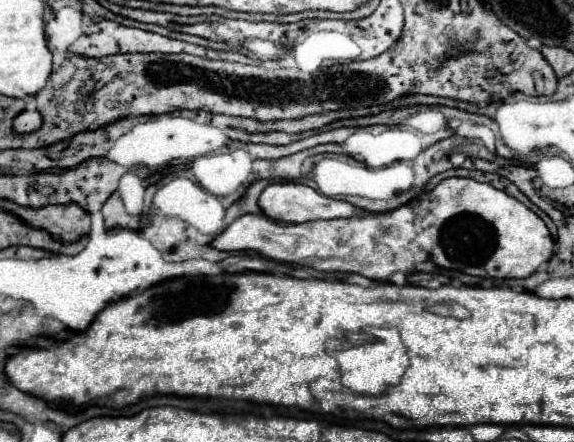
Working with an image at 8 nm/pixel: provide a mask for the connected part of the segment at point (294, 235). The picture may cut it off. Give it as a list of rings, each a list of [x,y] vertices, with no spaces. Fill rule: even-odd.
[[[376,213],[366,217],[310,221],[300,225],[280,225],[264,215],[244,215],[228,225],[212,245],[220,251],[256,251],[280,263],[312,267],[330,273],[358,273],[376,281],[388,281],[396,271],[412,275],[416,267],[428,261],[428,251],[416,243],[416,229],[394,213]]]

